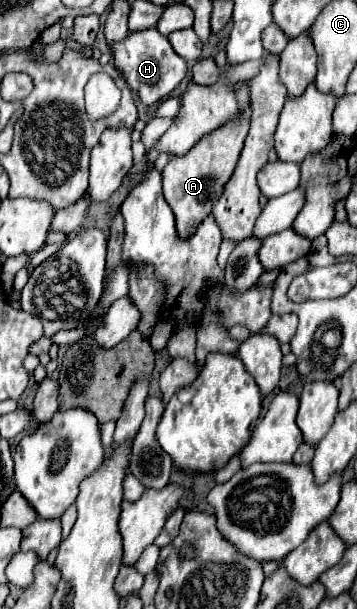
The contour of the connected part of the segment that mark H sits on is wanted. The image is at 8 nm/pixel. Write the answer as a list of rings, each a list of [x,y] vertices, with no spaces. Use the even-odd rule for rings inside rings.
[[[158,29],[128,33],[126,41],[112,45],[112,55],[114,65],[124,75],[128,87],[138,95],[138,99],[146,107],[162,101],[172,89],[180,85],[180,81],[188,73],[188,63],[180,55],[176,55],[170,41],[162,33],[158,33]]]

